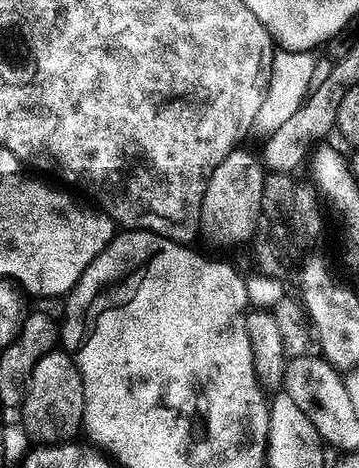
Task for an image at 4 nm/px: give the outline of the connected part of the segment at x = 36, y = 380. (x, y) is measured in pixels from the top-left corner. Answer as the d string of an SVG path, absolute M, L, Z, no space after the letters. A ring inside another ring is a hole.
M52 351L34 362L29 378L31 390L27 393L27 419L31 422L31 433L39 443L67 443L81 433L79 413L85 399L83 377L72 354L59 352Z

